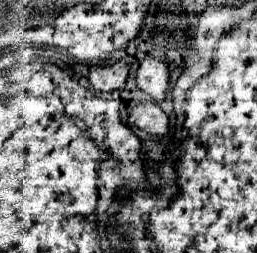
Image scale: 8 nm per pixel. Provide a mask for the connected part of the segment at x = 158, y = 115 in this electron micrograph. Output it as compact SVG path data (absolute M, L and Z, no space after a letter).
M148 100L132 108L128 124L154 136L164 136L168 132L168 116L162 112L158 102L148 102Z

